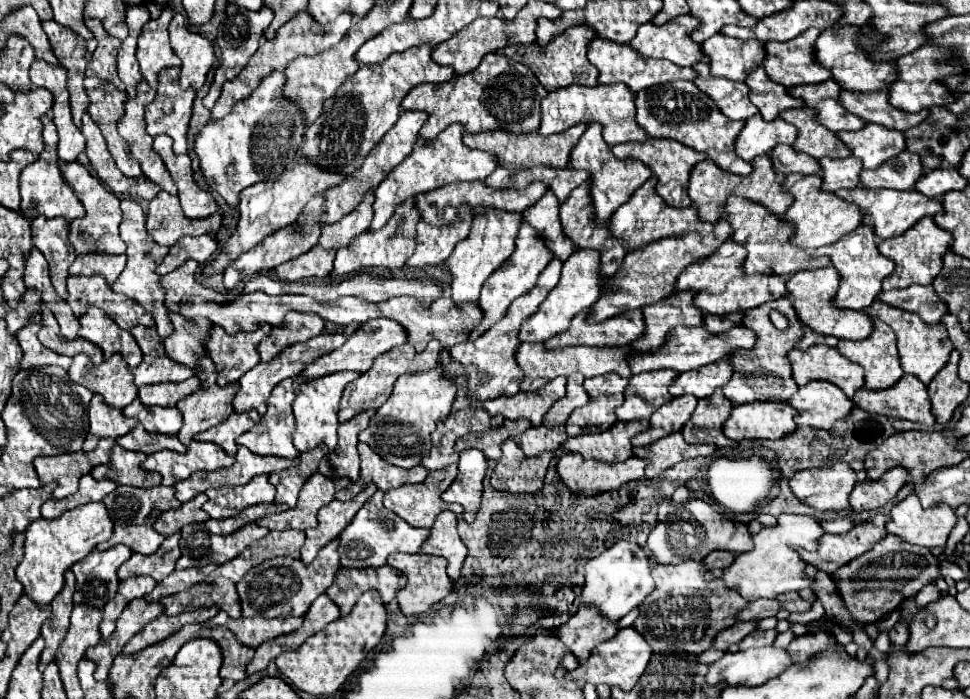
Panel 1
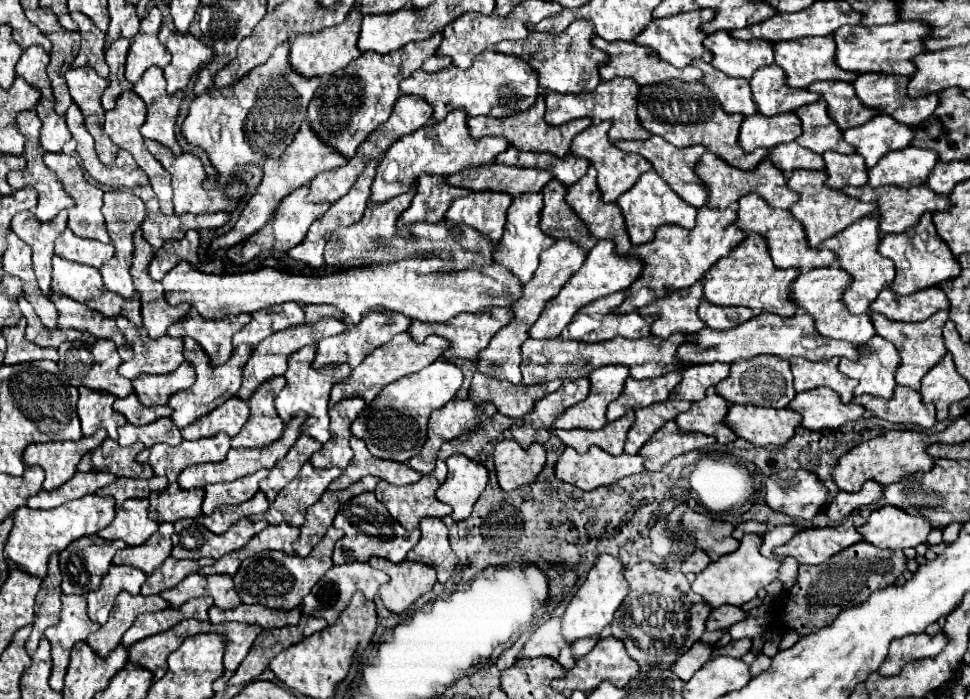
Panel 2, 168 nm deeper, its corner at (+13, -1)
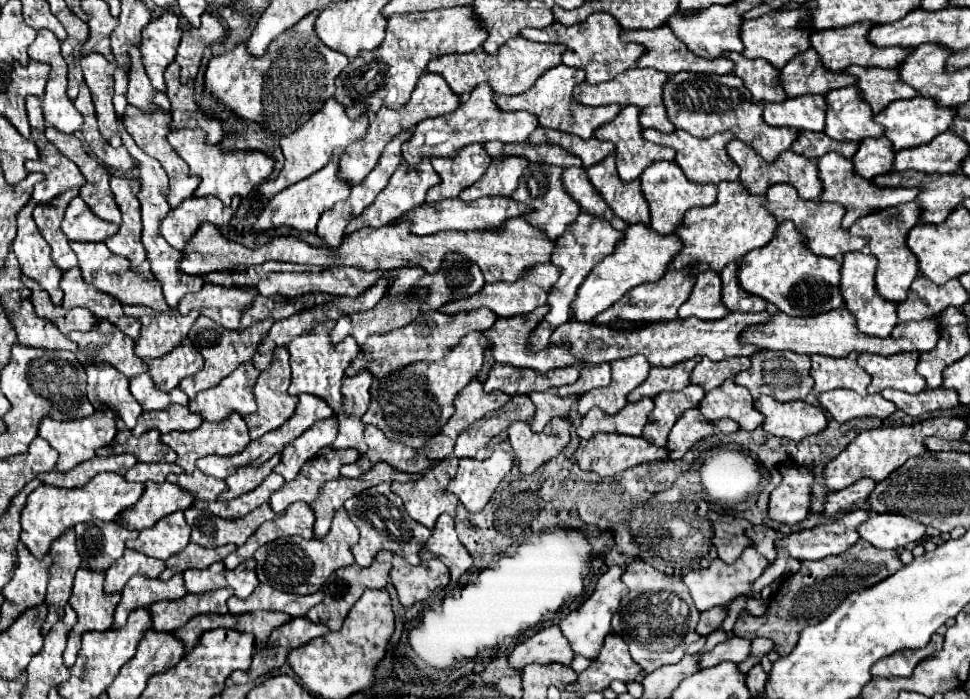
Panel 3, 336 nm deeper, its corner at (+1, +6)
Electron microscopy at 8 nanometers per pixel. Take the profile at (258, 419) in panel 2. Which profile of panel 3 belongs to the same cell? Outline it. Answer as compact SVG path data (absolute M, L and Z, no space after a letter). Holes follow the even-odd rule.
M278 347L274 351L274 361L272 361L270 369L260 373L260 377L256 381L256 387L254 387L254 397L256 397L256 403L258 403L258 411L244 417L244 421L248 425L248 431L250 431L250 439L258 439L260 435L282 427L292 417L292 413L296 409L296 403L298 403L298 397L288 395L288 387L290 387L290 359L288 359L288 351L284 347Z

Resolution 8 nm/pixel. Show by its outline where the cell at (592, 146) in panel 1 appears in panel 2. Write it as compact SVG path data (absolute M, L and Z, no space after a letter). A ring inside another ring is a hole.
M610 120L600 122L600 124L592 124L584 132L580 132L572 142L572 154L588 158L592 162L592 166L598 170L598 186L600 186L604 202L616 202L616 198L620 194L624 194L626 190L630 190L644 172L652 170L652 164L646 158L642 158L638 154L626 154L612 144L612 140L608 138L610 126L612 126Z

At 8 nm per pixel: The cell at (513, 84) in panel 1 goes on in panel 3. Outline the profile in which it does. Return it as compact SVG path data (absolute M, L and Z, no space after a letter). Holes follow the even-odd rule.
M514 37L512 41L506 41L496 55L486 55L486 53L444 55L444 57L432 59L426 71L442 75L450 85L450 89L460 97L464 93L472 93L480 83L488 83L496 95L520 95L528 91L534 85L534 81L538 81L548 69L560 65L562 51L564 51L564 45L536 43L522 37Z

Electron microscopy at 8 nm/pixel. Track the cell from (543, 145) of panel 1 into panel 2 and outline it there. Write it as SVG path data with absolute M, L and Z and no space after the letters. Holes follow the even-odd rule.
M544 92L538 94L536 102L532 108L516 114L516 116L508 116L508 118L492 118L492 116L472 116L468 120L470 126L470 134L474 138L482 138L482 136L504 136L510 140L510 144L514 148L520 150L532 150L532 152L550 152L556 154L558 158L564 158L570 152L570 142L574 140L576 134L580 134L582 130L586 130L592 120L588 118L580 118L580 120L570 120L568 124L560 124L560 126L552 126L546 124L544 120L544 110L546 110L546 102L544 102Z

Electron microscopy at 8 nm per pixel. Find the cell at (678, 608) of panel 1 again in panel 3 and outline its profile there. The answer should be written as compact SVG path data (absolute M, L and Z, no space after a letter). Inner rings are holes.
M636 559L626 567L622 581L628 585L630 593L622 599L620 609L612 619L614 633L618 633L628 643L632 659L640 663L644 673L652 673L668 663L678 663L686 653L682 643L690 645L700 639L700 635L694 631L700 619L700 611L694 607L688 589L678 585L682 577L666 575L646 561Z

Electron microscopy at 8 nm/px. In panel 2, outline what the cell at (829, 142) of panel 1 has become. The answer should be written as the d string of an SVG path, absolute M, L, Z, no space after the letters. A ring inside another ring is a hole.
M818 100L814 104L800 106L796 114L802 120L802 136L796 140L800 146L812 150L812 152L826 152L836 150L842 154L852 154L856 148L842 138L842 130L836 126L836 122L828 114L828 104L824 100Z

